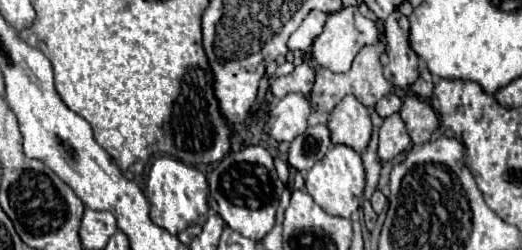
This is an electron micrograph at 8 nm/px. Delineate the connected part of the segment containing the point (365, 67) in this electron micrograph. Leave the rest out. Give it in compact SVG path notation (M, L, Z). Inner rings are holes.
M378 42L376 46L364 46L354 62L352 62L352 68L344 74L334 74L330 70L324 70L324 68L316 68L316 80L314 80L314 86L312 86L312 92L310 92L310 102L312 102L312 108L316 108L318 112L326 112L330 114L334 110L334 106L348 94L354 94L364 106L368 108L374 108L374 104L392 94L394 92L394 86L384 78L382 74L382 64L380 64L380 54L384 52L384 44Z

